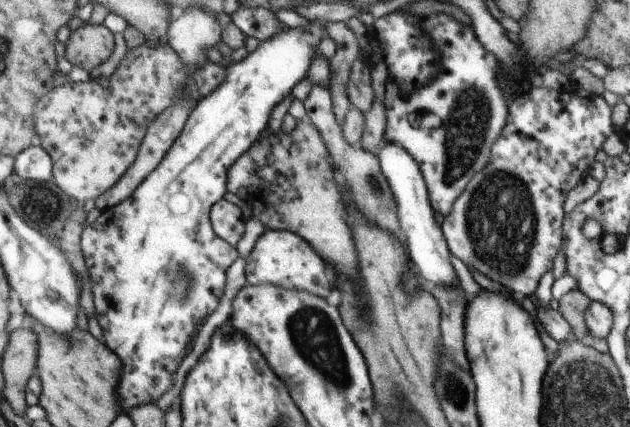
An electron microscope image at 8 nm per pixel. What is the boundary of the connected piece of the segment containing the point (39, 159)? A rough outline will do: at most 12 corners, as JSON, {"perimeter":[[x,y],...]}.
{"perimeter":[[36,142],[16,156],[19,177],[54,178],[52,156]]}

